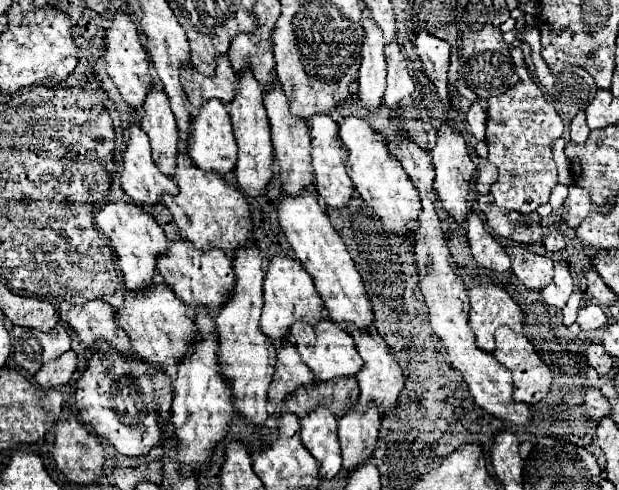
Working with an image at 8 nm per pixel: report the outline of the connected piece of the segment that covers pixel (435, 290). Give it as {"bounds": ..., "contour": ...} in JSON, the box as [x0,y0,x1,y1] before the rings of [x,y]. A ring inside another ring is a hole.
{"bounds":[415,192,531,426],"contour":[[[419,192],[423,210],[419,216],[419,230],[415,236],[415,260],[417,260],[417,270],[419,270],[419,286],[421,292],[425,296],[427,308],[429,308],[429,318],[431,318],[431,326],[435,330],[435,334],[443,340],[443,344],[447,346],[447,352],[451,356],[451,364],[455,370],[459,370],[475,398],[475,402],[487,410],[489,414],[501,418],[501,420],[509,420],[517,426],[527,424],[531,418],[529,406],[515,402],[511,398],[511,372],[501,366],[495,356],[483,352],[477,348],[475,344],[475,336],[469,328],[469,298],[467,298],[467,290],[463,286],[461,276],[455,272],[453,266],[453,258],[449,254],[449,248],[445,244],[445,236],[441,232],[439,226],[439,218],[437,218],[437,210],[435,210],[435,192]]]}

